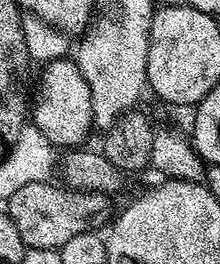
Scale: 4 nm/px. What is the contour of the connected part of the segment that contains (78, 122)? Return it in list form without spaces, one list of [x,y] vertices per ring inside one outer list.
[[[56,58],[43,66],[43,73],[38,83],[38,91],[34,93],[32,103],[32,123],[42,131],[52,145],[60,149],[83,146],[90,133],[93,132],[93,99],[89,84],[71,58]]]

